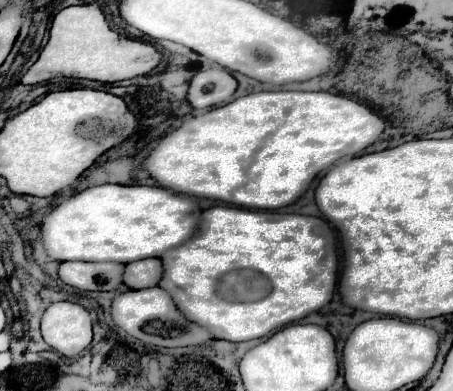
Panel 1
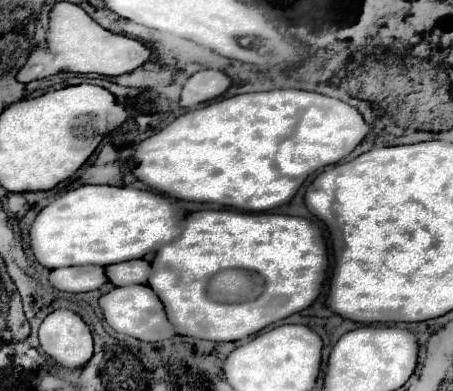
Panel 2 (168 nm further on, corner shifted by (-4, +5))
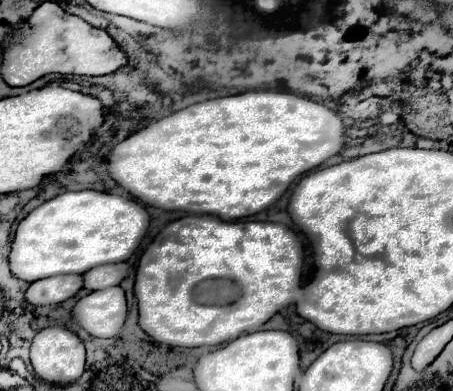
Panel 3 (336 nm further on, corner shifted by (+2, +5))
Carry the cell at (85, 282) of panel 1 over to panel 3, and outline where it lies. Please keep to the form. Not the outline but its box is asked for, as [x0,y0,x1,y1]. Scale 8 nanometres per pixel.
[26,275,82,307]

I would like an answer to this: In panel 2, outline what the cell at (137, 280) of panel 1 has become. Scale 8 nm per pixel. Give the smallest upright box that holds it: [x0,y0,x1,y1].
[106,259,152,287]

